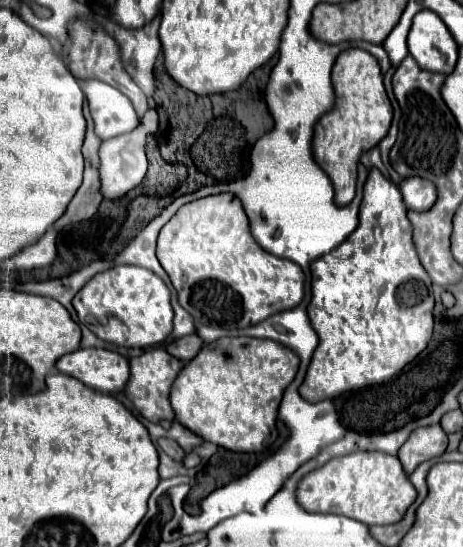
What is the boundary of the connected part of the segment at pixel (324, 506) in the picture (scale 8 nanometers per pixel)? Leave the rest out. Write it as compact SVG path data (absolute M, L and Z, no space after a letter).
M356 451L330 459L310 475L302 477L296 487L296 501L312 513L336 513L352 517L364 525L390 525L404 517L416 497L400 461L394 455L378 451Z

